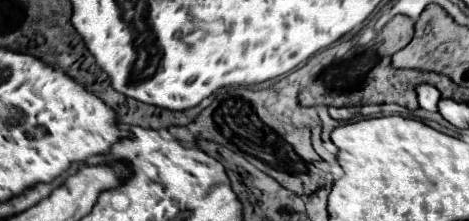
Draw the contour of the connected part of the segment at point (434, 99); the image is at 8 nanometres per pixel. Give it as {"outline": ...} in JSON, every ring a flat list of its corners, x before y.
{"outline":[[419,85,417,87,417,99,419,105,427,111,437,111,437,103,441,99,441,93,433,85]]}

